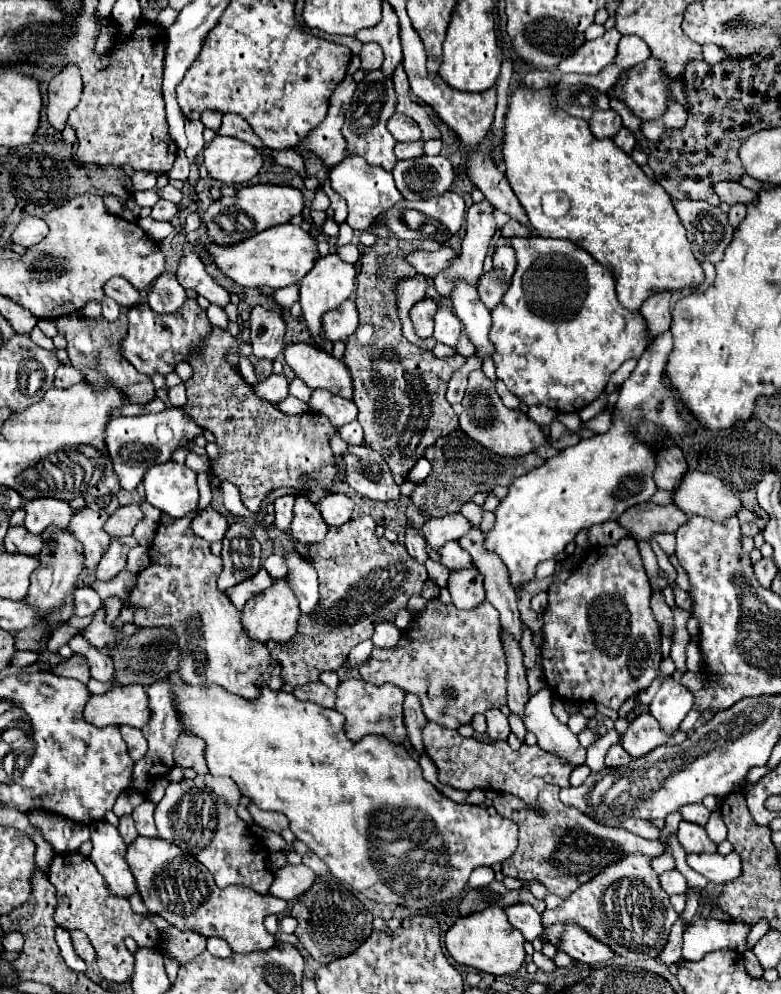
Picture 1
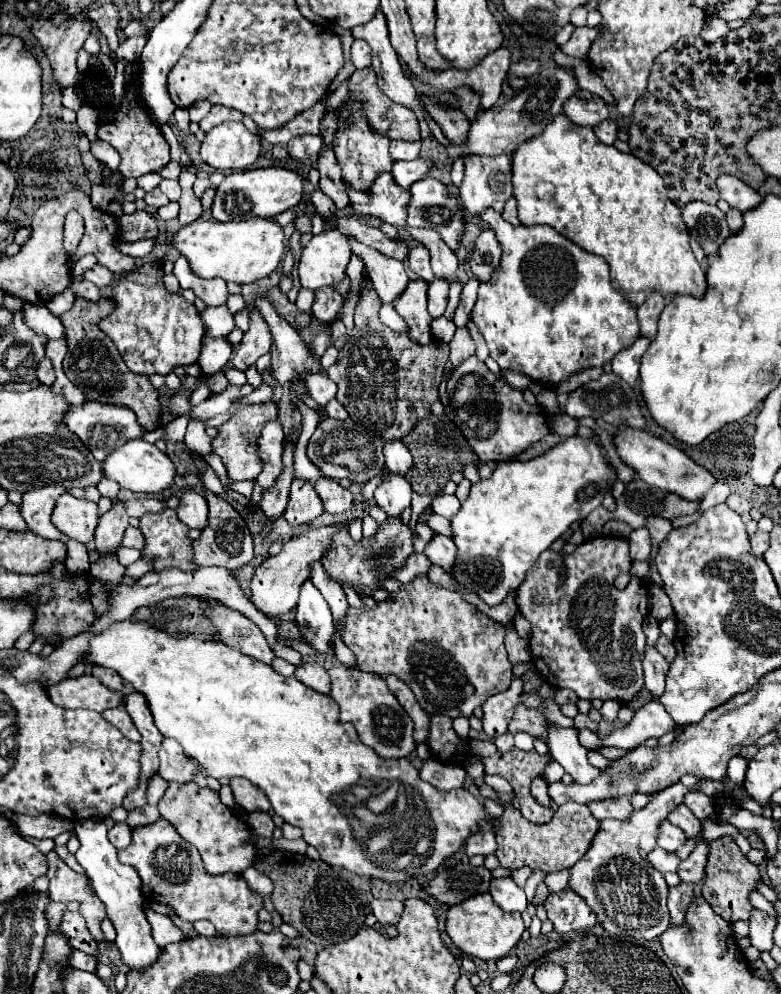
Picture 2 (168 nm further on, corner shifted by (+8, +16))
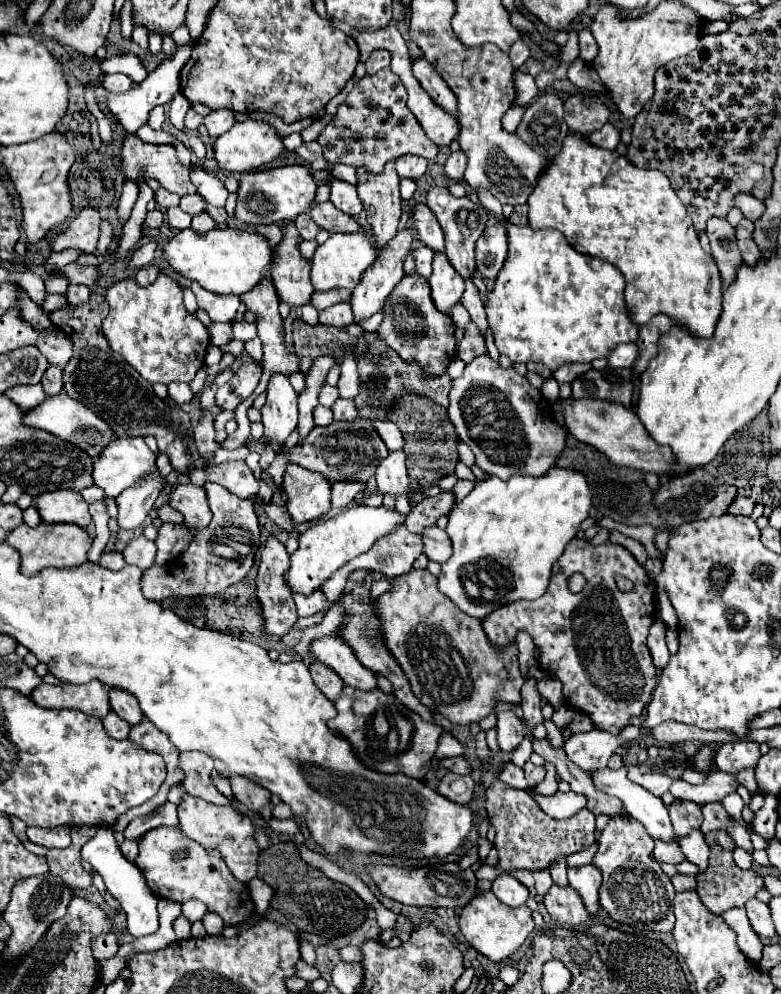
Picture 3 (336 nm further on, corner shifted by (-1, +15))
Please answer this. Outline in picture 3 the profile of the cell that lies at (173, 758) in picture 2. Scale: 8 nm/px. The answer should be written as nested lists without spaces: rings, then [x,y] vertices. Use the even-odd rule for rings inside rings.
[[[189,751],[181,753],[179,765],[185,771],[185,781],[183,787],[189,795],[201,797],[205,801],[213,803],[229,803],[225,795],[221,795],[213,785],[211,785],[211,769],[213,769],[213,759],[201,751]]]

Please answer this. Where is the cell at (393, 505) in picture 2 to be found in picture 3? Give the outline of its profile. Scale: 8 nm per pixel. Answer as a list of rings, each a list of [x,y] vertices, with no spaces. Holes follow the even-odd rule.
[[[389,451],[389,457],[377,465],[377,487],[381,493],[399,495],[405,493],[409,487],[409,477],[405,469],[405,453],[403,451]]]

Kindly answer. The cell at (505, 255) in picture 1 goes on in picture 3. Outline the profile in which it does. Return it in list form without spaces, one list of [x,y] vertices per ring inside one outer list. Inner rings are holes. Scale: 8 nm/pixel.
[[[503,223],[485,227],[485,231],[477,239],[477,247],[475,247],[477,271],[485,279],[495,279],[505,263],[507,249],[509,249],[509,241],[507,241],[507,229]]]

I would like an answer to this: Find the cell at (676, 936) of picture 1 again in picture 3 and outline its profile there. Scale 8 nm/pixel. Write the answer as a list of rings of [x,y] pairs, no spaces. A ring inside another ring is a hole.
[[[675,875],[675,877],[671,877],[671,883],[673,883],[673,887],[675,887],[677,893],[687,891],[687,889],[695,889],[695,887],[697,887],[695,875]]]

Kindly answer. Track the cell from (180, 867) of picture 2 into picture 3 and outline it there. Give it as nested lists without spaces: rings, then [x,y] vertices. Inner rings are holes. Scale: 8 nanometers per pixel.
[[[157,827],[145,833],[139,839],[139,857],[135,865],[141,869],[141,873],[147,879],[147,885],[157,897],[179,903],[185,903],[189,899],[199,899],[207,903],[211,911],[219,913],[227,927],[249,919],[255,911],[247,885],[231,875],[217,849],[201,847],[199,843],[183,835],[179,827]],[[245,901],[249,901],[249,907],[243,907]]]

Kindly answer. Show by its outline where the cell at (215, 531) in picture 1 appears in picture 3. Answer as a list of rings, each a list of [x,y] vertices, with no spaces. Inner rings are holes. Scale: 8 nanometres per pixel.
[[[193,483],[177,485],[169,497],[169,505],[183,513],[185,525],[189,529],[205,529],[211,521],[207,493],[203,487],[197,487]]]

